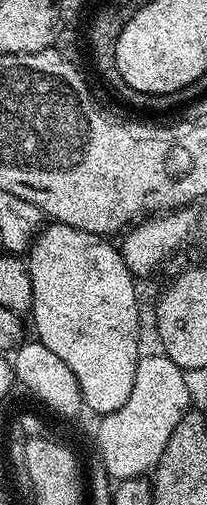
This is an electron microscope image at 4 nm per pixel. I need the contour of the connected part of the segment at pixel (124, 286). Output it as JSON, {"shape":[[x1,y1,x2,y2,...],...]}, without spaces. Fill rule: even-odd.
{"shape":[[50,222,38,231,36,239,29,246,27,252,27,262,31,273,31,293,33,294,31,316,33,315,33,327,37,330,36,338,43,345,47,345,47,348,51,349,71,369,72,373,75,373,75,381,79,383,79,389,82,390,84,406,88,410,93,410,94,416,97,417,107,413,115,413,115,409,119,409,119,405,124,405,127,402,127,397,131,394,131,385,135,385,135,365,143,351,141,348,141,307,137,304,137,287,133,284,136,283,135,277,127,269,120,250,114,244,112,247,109,243,112,242,108,238,95,233,76,231,71,225]]}

